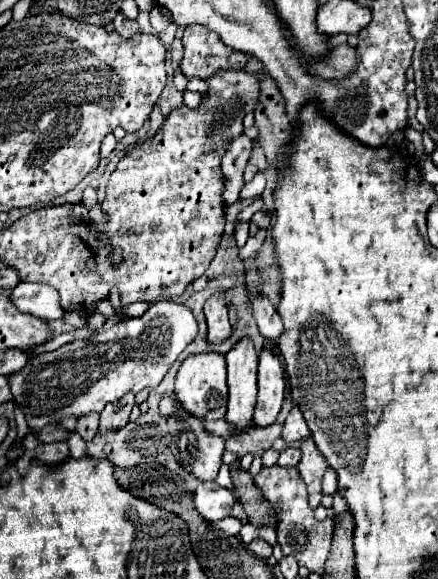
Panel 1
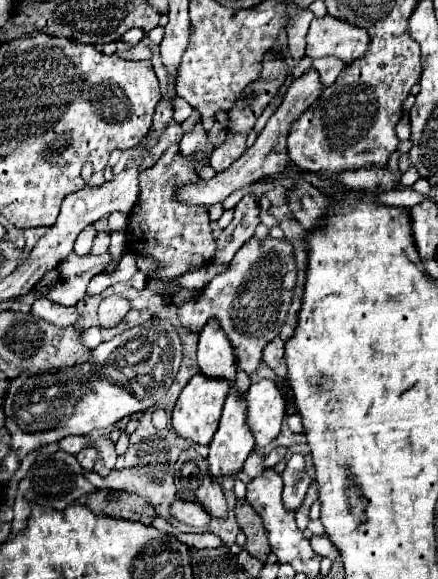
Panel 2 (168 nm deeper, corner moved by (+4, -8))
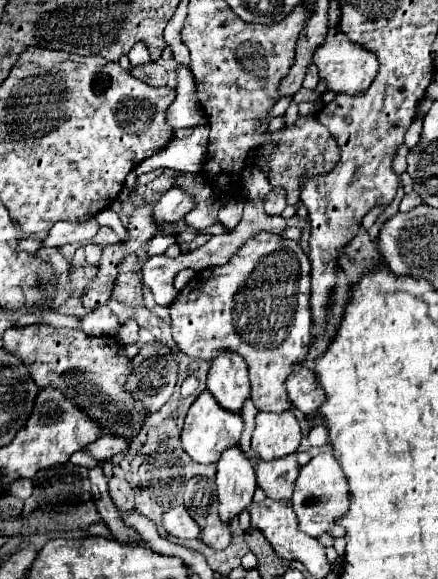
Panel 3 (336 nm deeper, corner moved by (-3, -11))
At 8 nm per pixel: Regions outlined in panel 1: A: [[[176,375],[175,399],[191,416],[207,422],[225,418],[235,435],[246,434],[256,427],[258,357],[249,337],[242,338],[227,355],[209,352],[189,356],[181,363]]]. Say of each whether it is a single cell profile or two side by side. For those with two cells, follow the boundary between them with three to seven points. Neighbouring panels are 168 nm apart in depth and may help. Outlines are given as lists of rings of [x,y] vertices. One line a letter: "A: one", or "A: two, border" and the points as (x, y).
A: two, border (225, 355), (227, 402), (224, 417)

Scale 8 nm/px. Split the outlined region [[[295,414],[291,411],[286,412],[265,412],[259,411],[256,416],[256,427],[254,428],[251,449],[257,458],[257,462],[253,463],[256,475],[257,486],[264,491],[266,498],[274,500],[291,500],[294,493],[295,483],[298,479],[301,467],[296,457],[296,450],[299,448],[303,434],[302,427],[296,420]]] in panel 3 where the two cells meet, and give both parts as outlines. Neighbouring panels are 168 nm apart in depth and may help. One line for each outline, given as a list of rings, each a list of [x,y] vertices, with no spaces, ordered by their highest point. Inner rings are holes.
[[[259,411],[251,439],[251,449],[258,461],[273,461],[296,454],[303,434],[294,415],[291,411]]]
[[[296,454],[253,463],[257,486],[264,491],[266,498],[291,500],[301,467]]]

